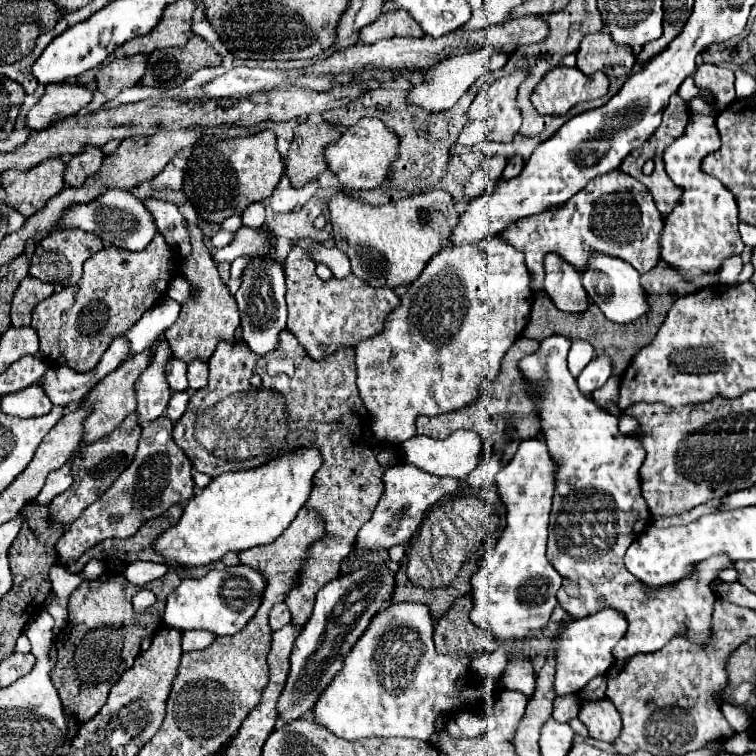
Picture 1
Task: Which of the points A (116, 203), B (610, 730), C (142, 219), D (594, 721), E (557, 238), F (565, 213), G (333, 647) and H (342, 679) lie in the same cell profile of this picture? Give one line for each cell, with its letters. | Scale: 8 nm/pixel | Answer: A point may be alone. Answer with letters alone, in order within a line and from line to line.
A C
B D
E F
G
H

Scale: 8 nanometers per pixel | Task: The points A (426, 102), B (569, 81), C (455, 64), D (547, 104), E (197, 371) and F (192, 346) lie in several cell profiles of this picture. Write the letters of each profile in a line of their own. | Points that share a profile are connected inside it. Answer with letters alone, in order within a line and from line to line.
A C
B D
E
F

